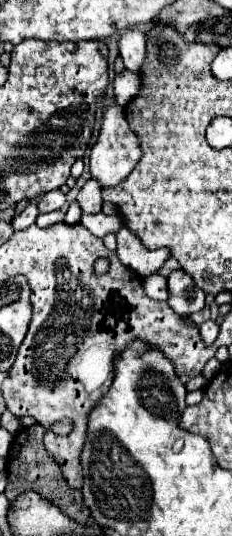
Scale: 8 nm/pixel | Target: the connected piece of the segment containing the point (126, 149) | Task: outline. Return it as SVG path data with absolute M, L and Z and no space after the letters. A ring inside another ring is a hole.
M109 105L103 109L103 119L101 119L101 129L97 143L91 149L89 165L91 165L91 177L101 183L101 187L113 187L127 179L131 169L141 159L141 147L139 147L139 137L131 131L127 119L125 119L125 109L121 105Z

